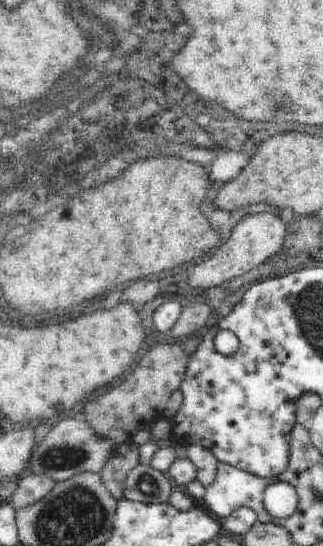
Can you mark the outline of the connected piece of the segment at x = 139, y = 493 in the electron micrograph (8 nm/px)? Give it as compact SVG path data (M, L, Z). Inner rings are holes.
M140 464L126 474L118 492L128 502L164 504L168 502L168 494L172 486L174 484L168 480L166 474L150 468L150 464Z

